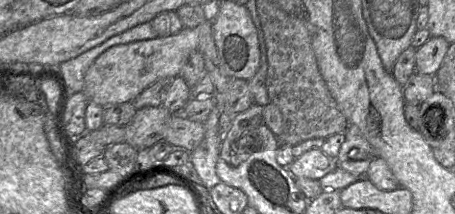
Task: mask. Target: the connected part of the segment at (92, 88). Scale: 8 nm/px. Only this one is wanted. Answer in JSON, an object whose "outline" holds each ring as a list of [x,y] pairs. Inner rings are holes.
{"outline":[[[199,26],[183,28],[178,34],[116,45],[102,53],[89,67],[84,78],[83,92],[102,107],[134,102],[151,84],[161,79],[173,79],[190,54],[199,48]]]}

